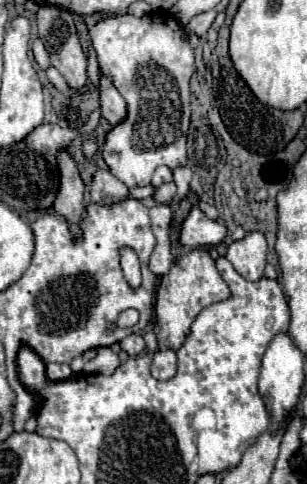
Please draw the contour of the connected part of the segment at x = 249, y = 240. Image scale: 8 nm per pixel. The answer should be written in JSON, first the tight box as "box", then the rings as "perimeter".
{"box":[226,233,266,281],"perimeter":[[[248,233],[240,241],[232,241],[226,259],[234,265],[234,269],[248,281],[256,281],[264,275],[266,267],[266,239],[262,233]]]}

